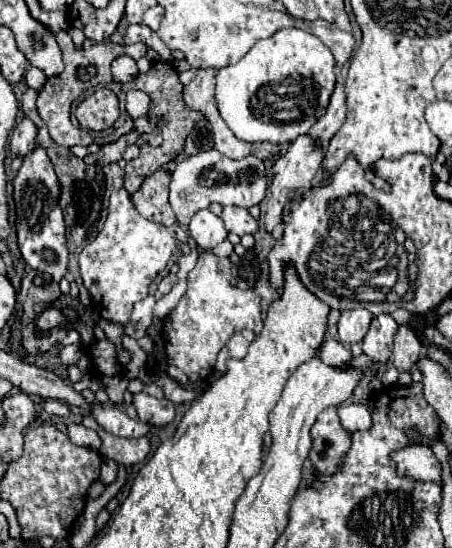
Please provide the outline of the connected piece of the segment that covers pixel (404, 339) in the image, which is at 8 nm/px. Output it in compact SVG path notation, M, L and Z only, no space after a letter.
M399 325L393 345L393 365L399 371L409 371L421 357L421 349L423 345L415 337L415 333L407 325Z

